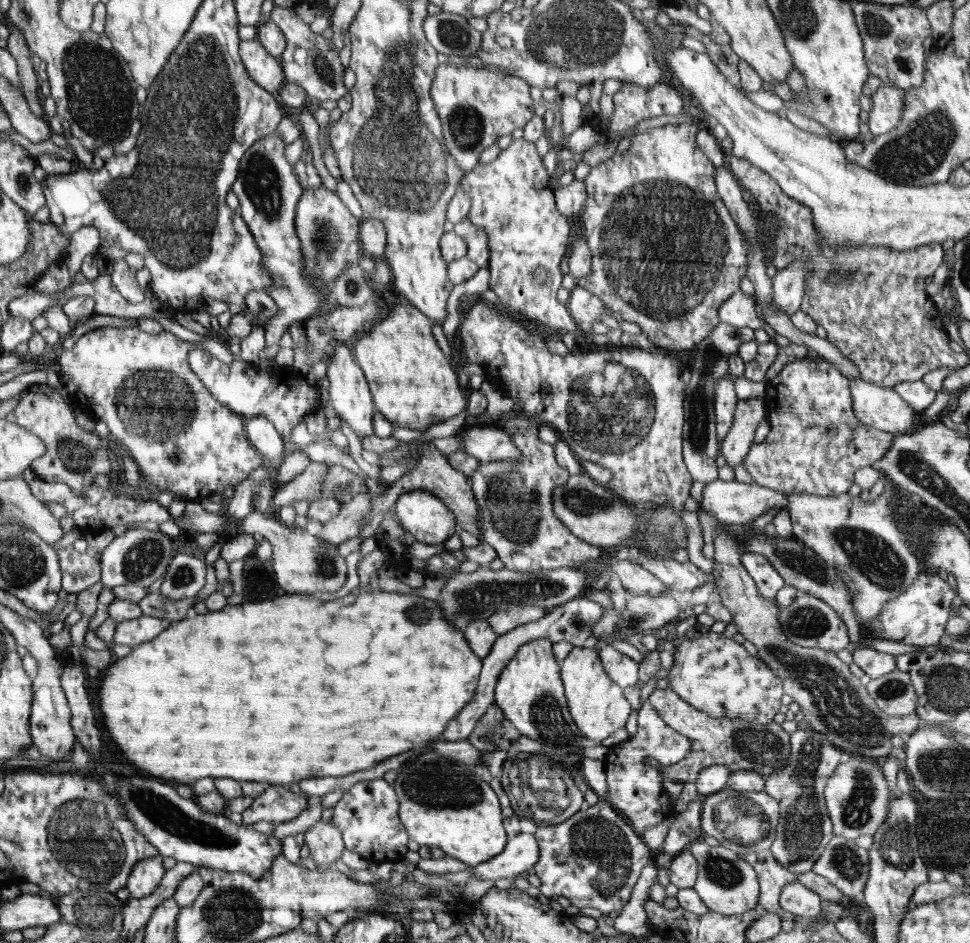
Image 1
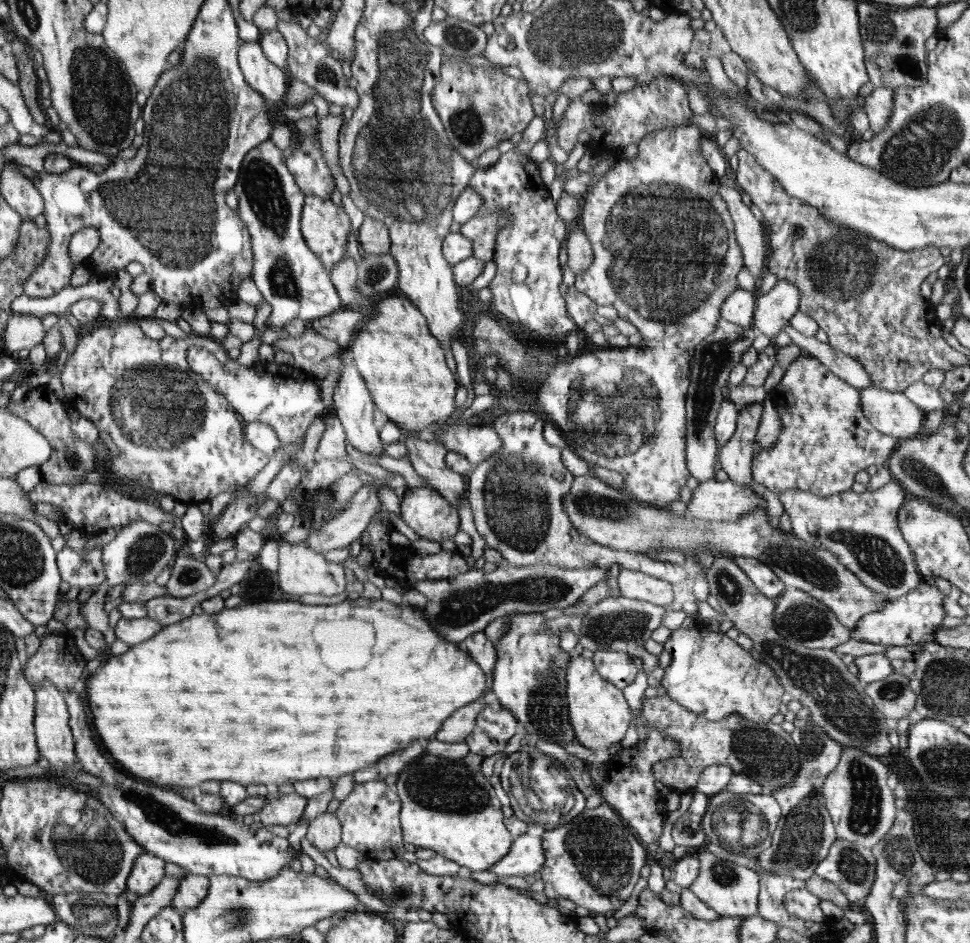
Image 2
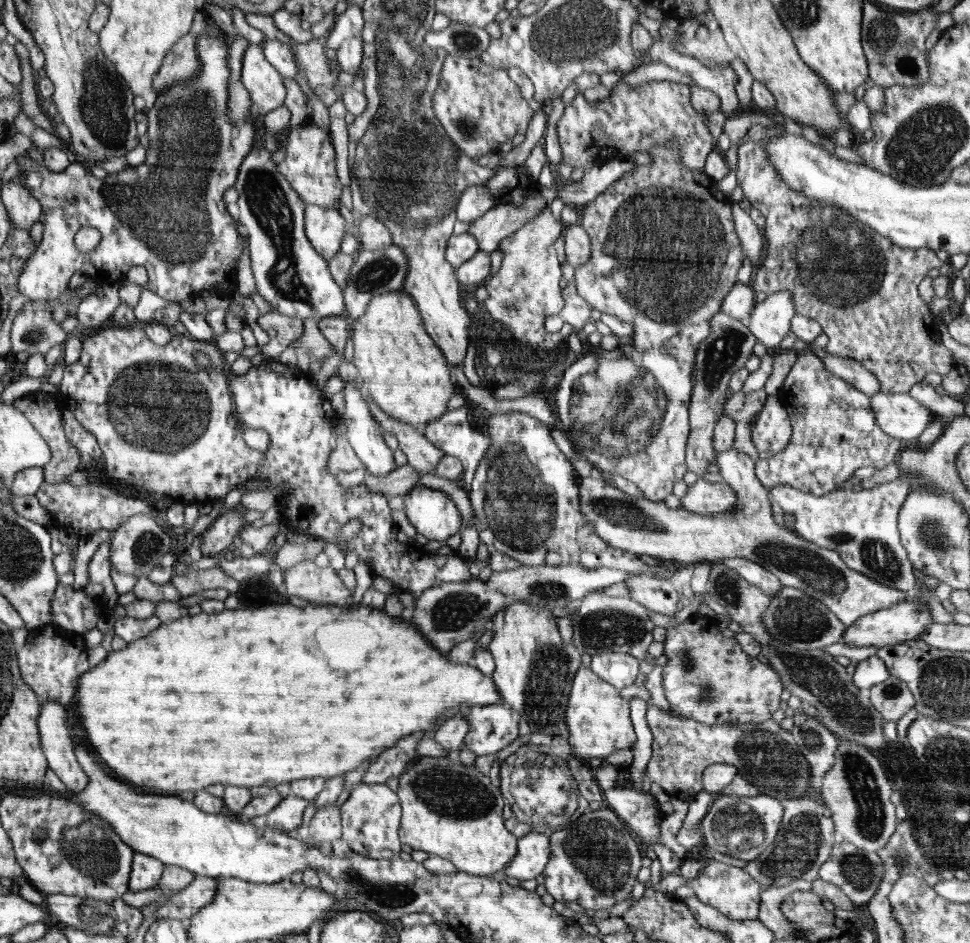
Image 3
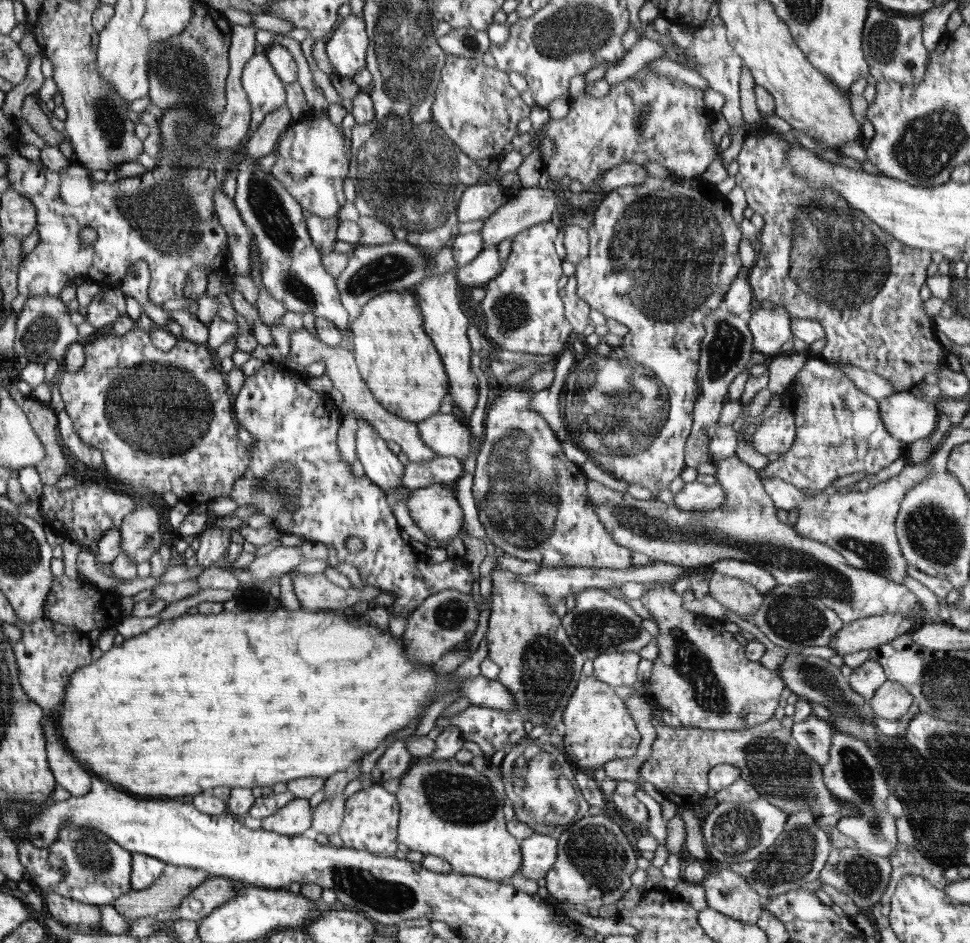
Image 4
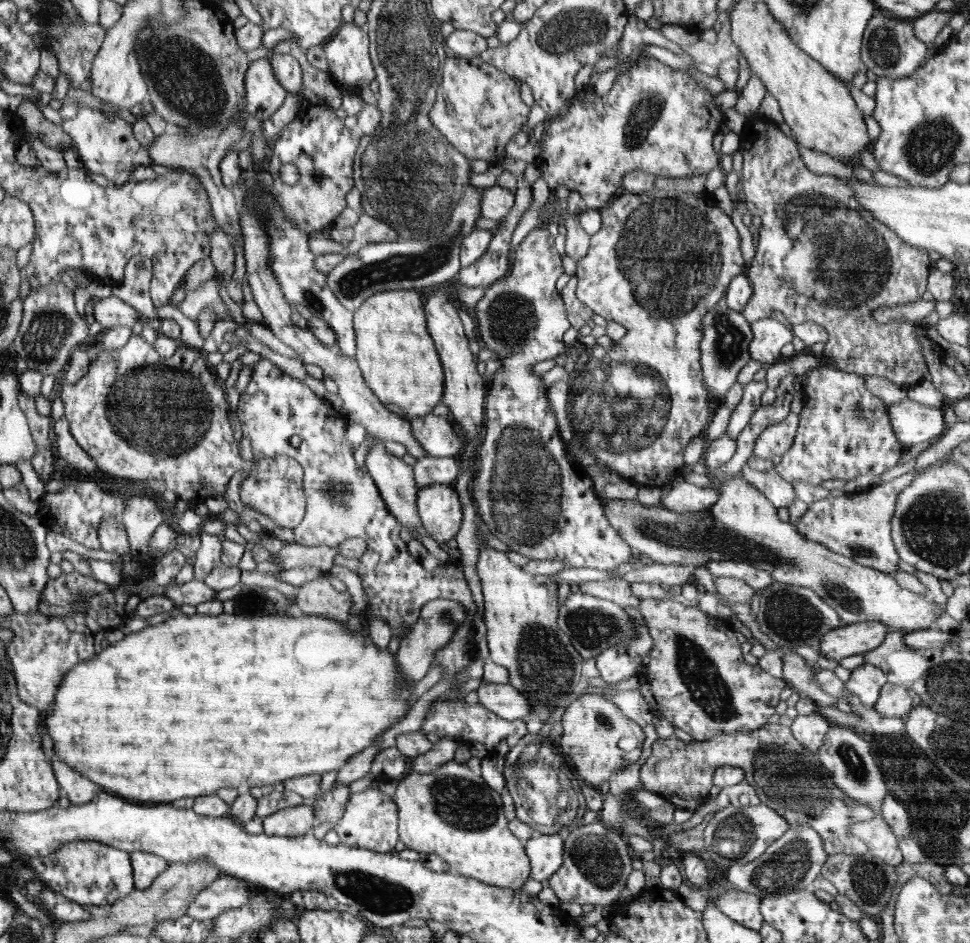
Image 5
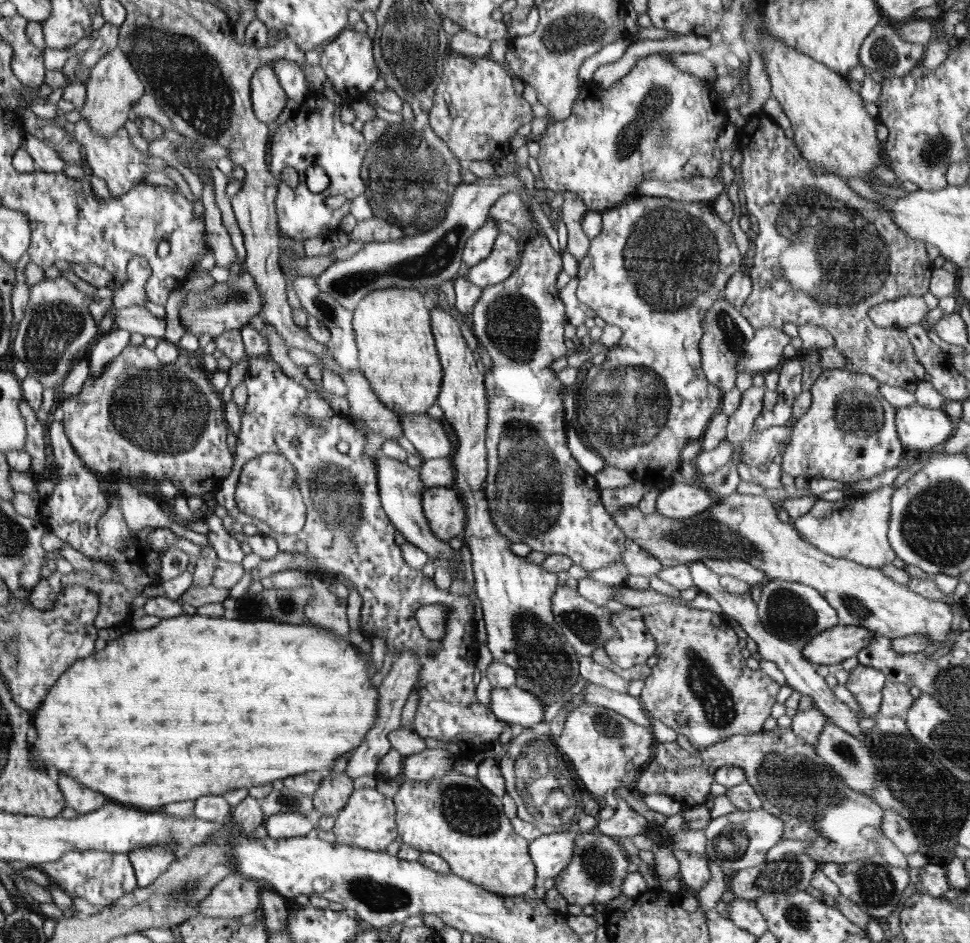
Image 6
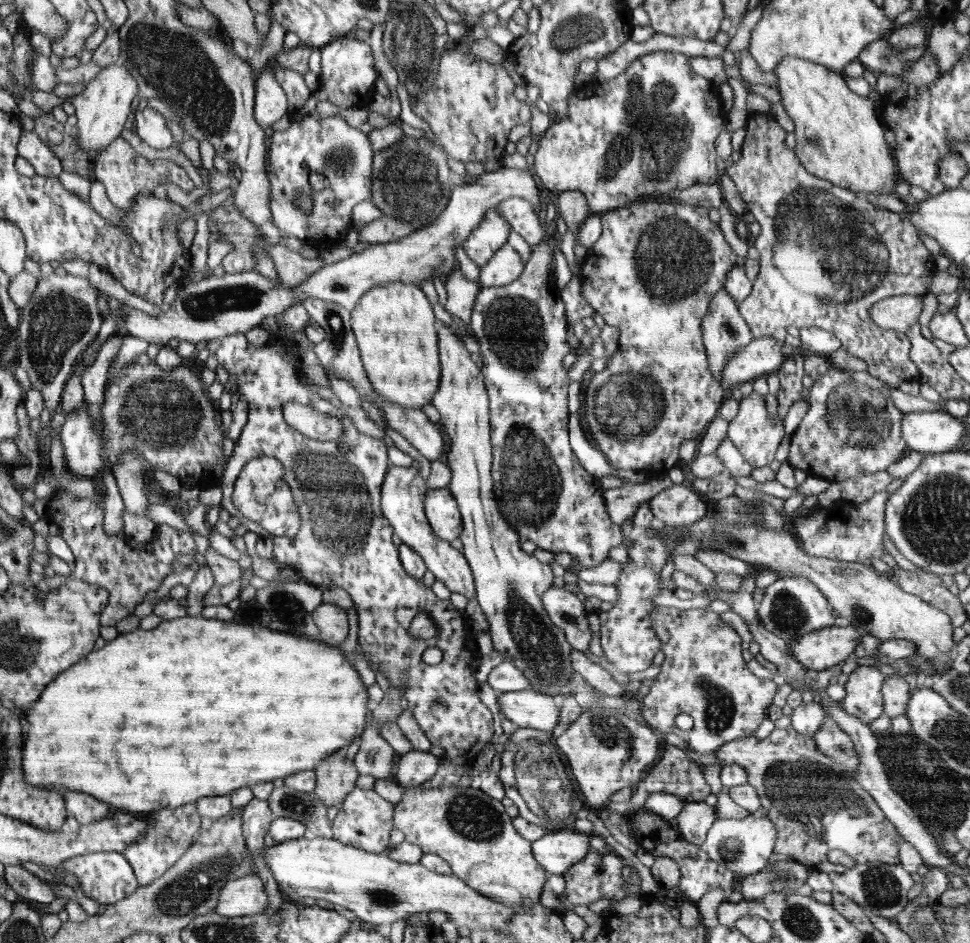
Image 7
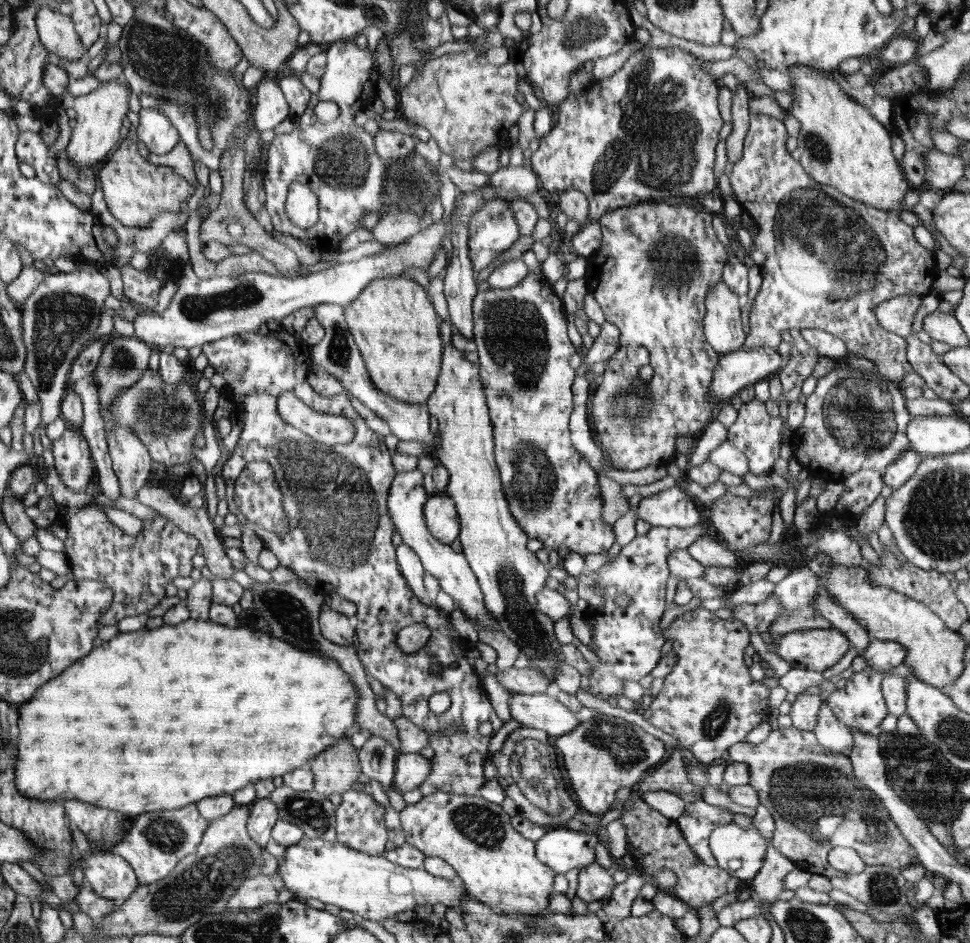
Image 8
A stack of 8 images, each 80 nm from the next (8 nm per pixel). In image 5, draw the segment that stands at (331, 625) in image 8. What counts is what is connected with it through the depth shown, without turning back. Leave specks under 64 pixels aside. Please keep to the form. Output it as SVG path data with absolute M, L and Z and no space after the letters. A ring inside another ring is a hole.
M320 575L312 582L305 582L299 587L296 606L304 615L320 615L346 624L352 596L349 591L336 592L334 586Z

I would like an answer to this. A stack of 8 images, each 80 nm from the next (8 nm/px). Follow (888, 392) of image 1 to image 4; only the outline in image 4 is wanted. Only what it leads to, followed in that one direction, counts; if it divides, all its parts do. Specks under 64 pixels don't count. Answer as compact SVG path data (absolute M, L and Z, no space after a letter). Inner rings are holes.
M911 390L900 391L879 400L878 408L886 430L903 444L910 445L919 438L930 436L937 428L940 412L935 404L918 398Z

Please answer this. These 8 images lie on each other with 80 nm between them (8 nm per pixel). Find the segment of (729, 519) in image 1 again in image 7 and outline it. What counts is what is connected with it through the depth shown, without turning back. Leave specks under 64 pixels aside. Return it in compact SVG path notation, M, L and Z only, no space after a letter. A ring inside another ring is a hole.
M683 483L673 484L648 502L654 519L668 528L696 524L710 510L710 503Z

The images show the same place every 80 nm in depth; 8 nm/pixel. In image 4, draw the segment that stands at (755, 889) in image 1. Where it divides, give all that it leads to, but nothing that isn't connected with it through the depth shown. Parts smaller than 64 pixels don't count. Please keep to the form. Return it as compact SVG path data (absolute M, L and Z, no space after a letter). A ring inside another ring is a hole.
M720 864L700 882L707 906L743 923L756 924L763 911L763 899L734 872L729 865Z

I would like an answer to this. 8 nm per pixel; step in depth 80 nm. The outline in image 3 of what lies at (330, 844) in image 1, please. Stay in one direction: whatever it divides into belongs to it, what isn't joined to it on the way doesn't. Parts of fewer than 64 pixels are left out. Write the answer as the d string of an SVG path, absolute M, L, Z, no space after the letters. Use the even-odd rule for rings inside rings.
M334 803L317 809L314 816L310 818L309 824L309 832L312 835L311 841L318 846L322 842L332 843L344 834L341 809Z

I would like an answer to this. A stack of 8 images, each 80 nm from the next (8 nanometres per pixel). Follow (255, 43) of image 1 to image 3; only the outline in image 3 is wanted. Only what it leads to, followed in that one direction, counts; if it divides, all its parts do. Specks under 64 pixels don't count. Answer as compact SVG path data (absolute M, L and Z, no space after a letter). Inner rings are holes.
M249 45L242 58L241 82L248 92L256 118L262 118L271 110L285 105L284 78L266 60L261 45Z

